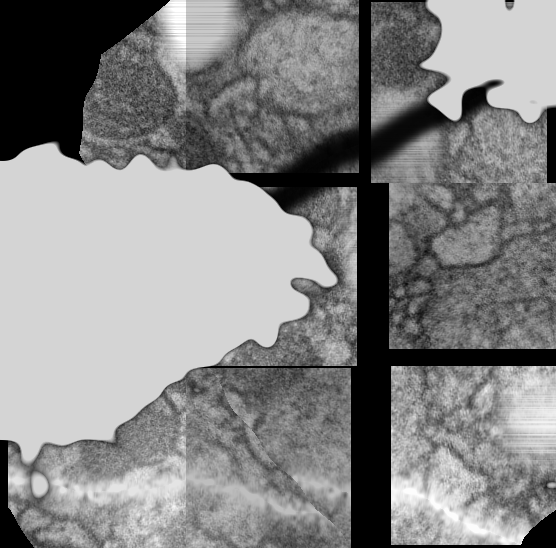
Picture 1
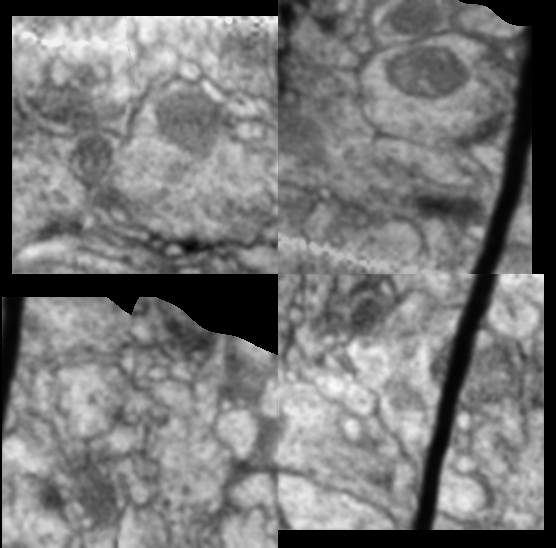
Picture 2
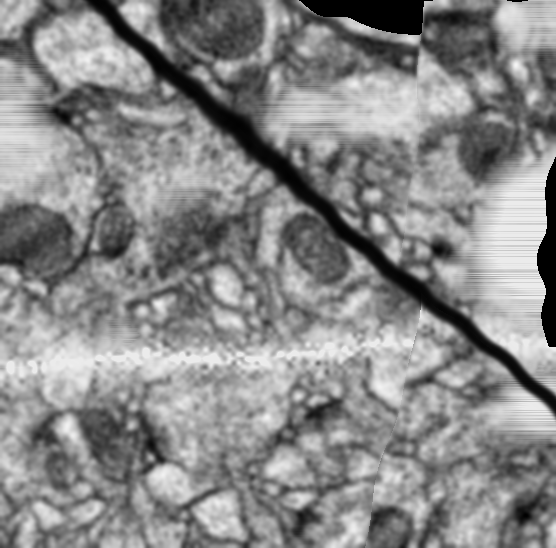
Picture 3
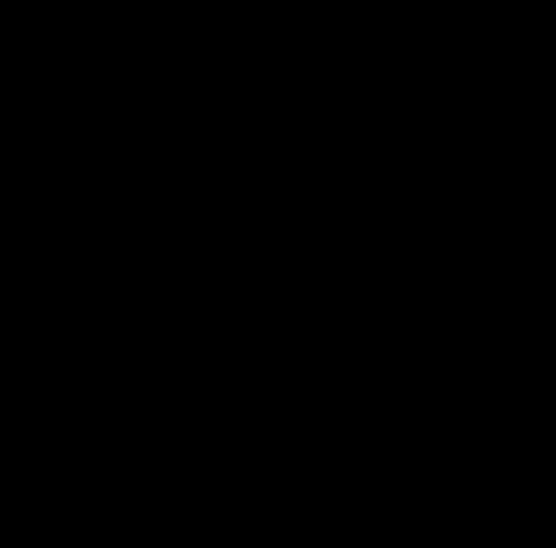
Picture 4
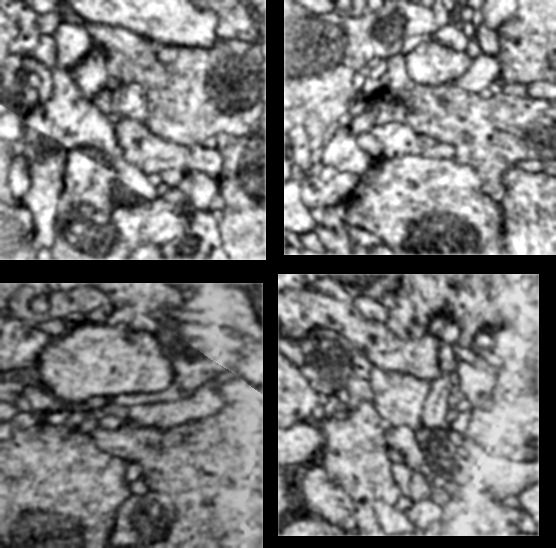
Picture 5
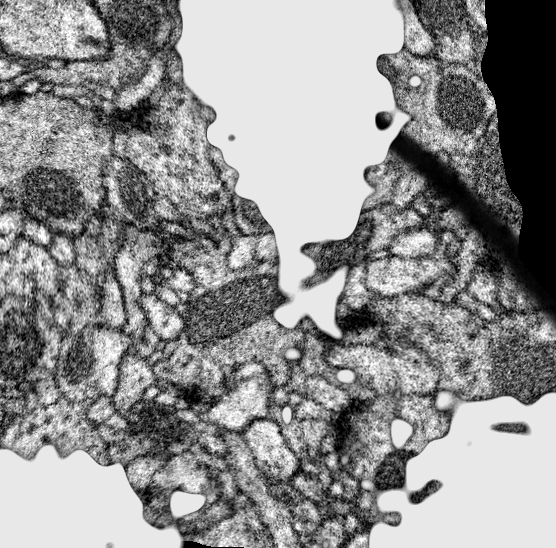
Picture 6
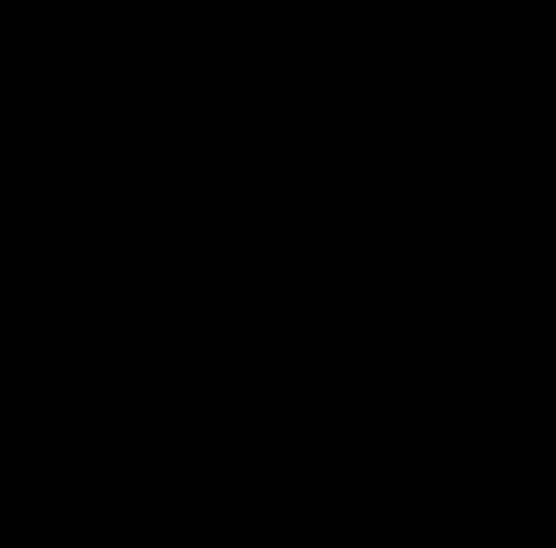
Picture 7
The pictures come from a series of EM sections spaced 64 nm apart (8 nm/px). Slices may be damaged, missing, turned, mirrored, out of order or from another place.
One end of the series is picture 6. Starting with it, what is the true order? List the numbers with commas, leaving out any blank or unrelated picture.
6, 2, 5, 3, 1

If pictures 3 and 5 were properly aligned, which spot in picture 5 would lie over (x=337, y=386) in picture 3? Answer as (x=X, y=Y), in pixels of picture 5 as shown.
(x=386, y=72)

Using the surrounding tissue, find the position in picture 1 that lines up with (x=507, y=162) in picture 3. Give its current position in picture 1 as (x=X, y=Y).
(x=420, y=50)

